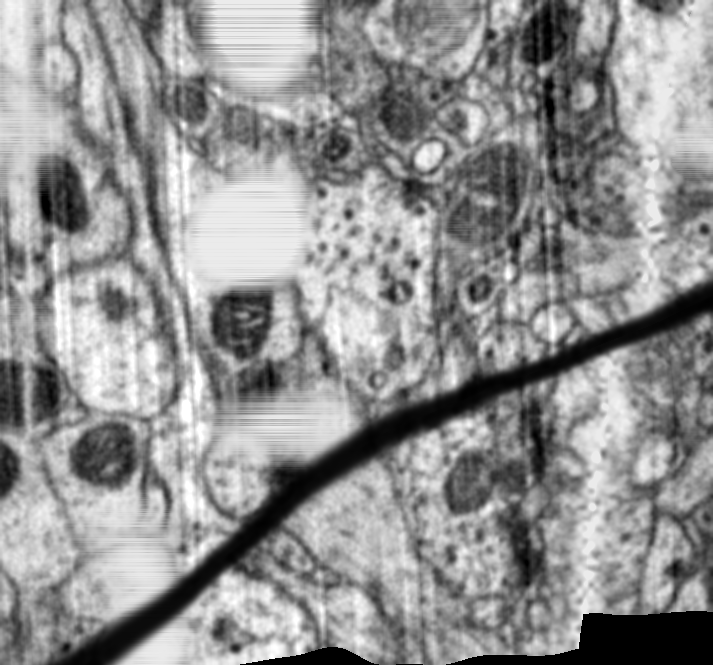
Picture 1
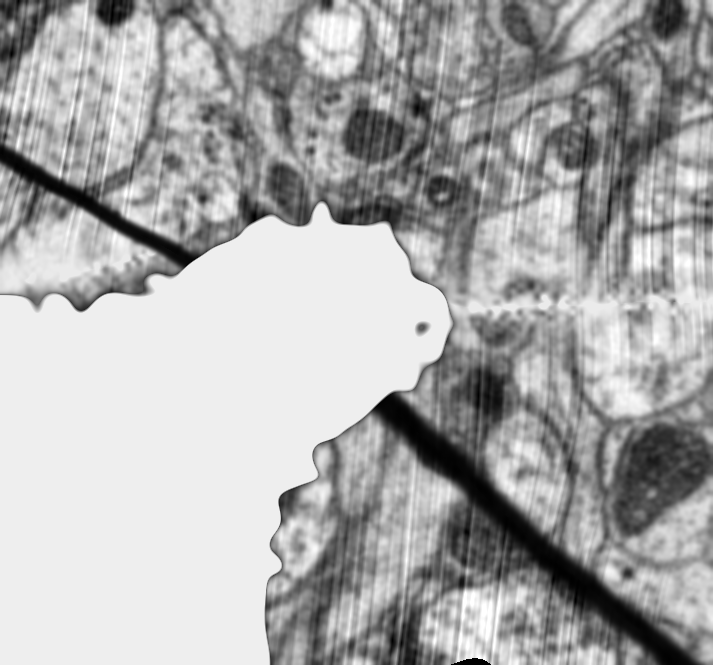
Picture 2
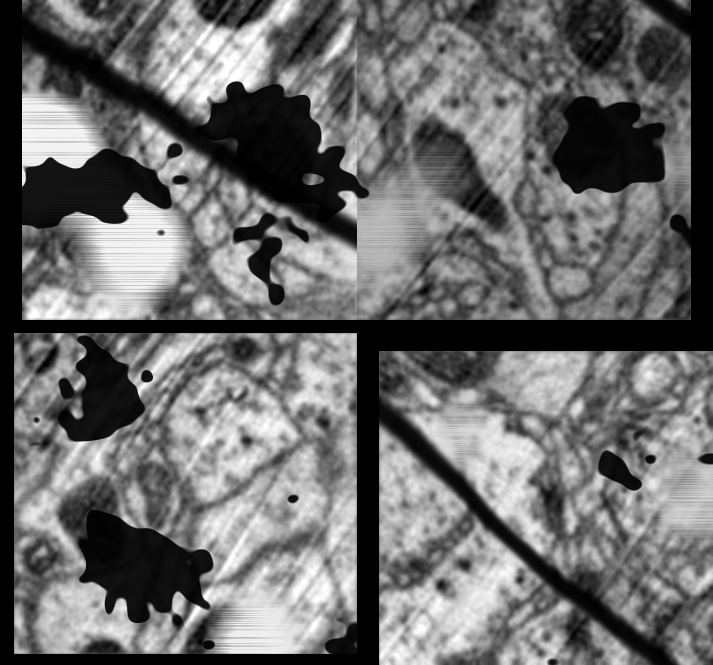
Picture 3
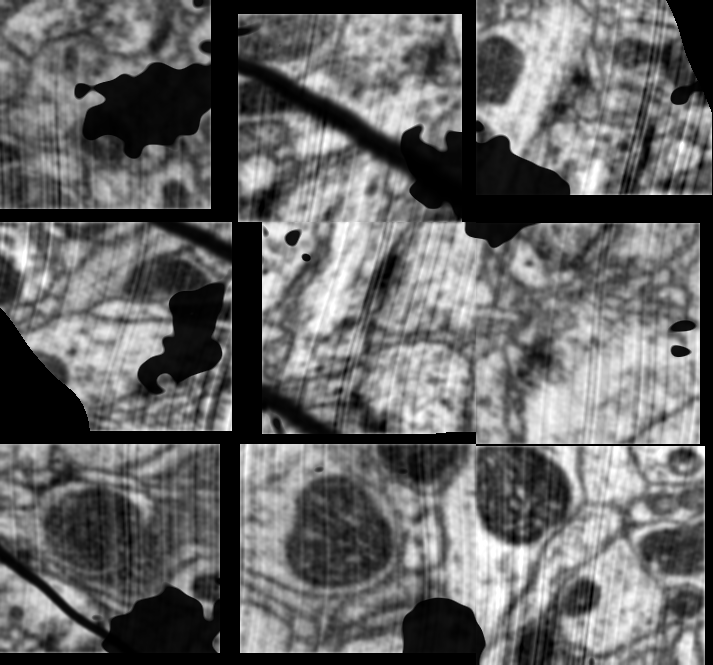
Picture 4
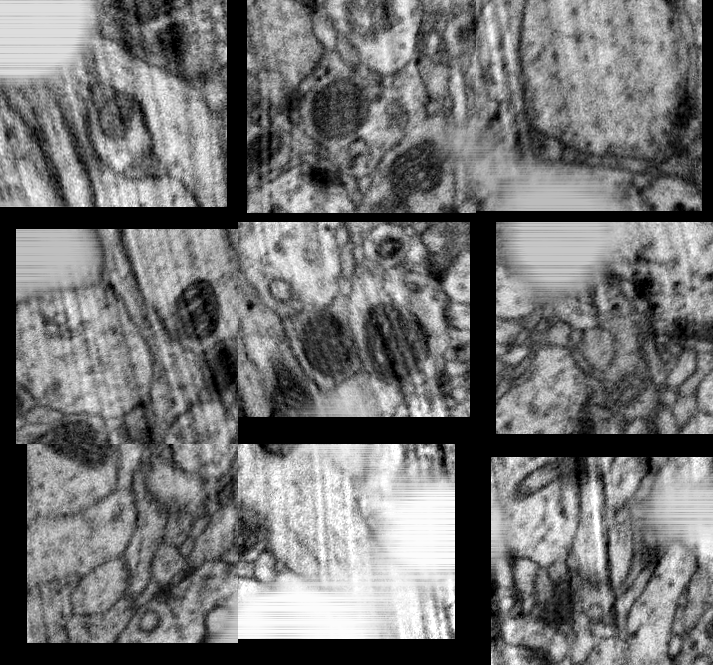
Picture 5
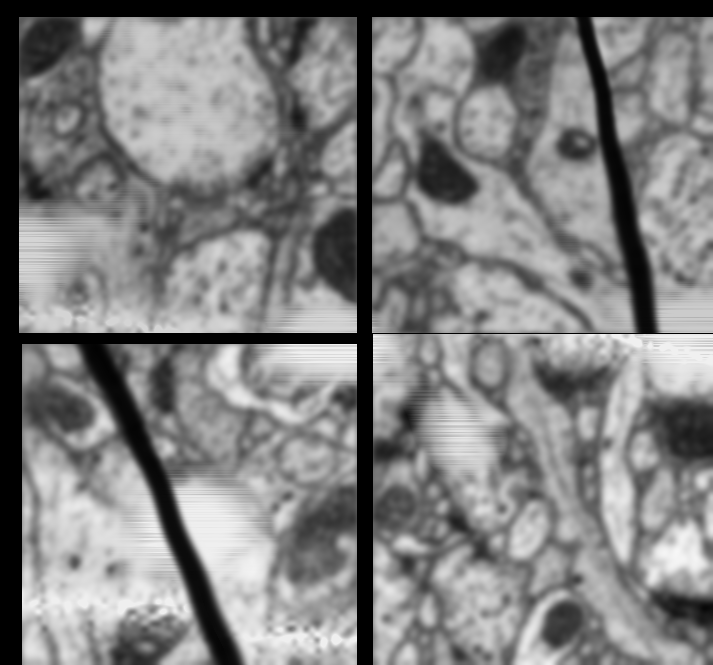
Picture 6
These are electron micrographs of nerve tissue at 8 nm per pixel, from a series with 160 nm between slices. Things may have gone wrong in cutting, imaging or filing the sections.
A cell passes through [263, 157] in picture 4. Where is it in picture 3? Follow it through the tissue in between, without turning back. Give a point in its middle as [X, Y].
[451, 269]

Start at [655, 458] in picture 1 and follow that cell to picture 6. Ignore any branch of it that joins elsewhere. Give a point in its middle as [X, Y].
[532, 532]

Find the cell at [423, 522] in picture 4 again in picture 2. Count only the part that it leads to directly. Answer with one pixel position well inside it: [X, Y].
[613, 437]

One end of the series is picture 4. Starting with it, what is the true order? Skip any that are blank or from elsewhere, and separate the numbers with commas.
4, 3, 2, 5, 1, 6

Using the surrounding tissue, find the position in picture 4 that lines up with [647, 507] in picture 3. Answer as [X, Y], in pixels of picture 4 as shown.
[543, 232]

